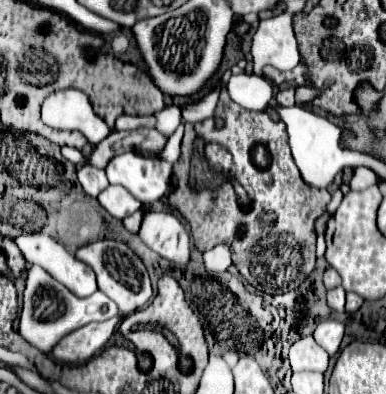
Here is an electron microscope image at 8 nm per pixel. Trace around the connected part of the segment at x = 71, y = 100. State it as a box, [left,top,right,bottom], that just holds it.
[41,90,113,146]

